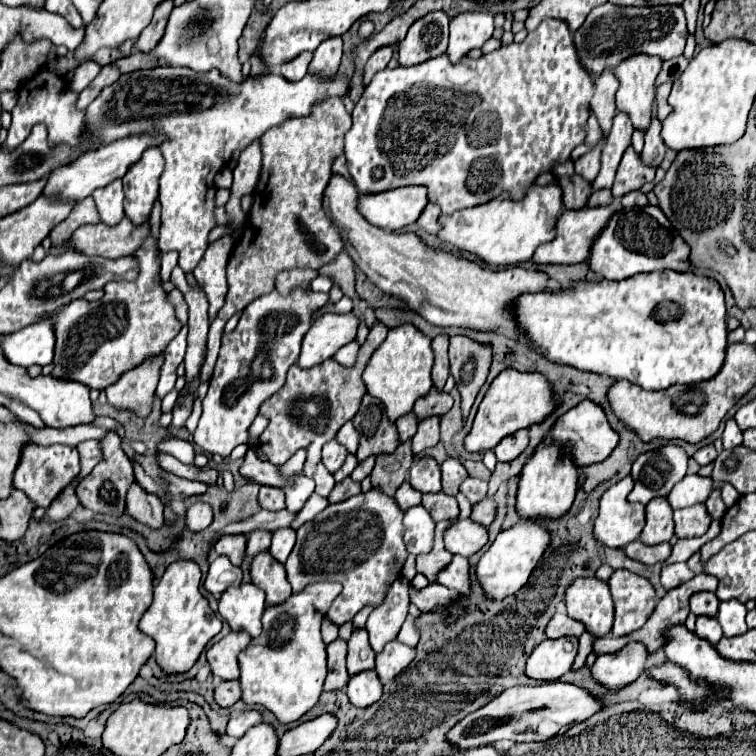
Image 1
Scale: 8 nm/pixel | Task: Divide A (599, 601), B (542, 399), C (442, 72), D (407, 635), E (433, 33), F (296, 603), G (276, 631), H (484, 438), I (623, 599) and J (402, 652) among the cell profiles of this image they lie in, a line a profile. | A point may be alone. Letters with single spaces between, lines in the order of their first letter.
A
B H
C
D
E
F G
I
J

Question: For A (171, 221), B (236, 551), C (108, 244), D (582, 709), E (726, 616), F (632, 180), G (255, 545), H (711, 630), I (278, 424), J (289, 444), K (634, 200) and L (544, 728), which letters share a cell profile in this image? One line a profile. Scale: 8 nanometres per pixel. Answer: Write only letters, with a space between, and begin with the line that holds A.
A
B
C
D L
E
F
G
H
I J
K

